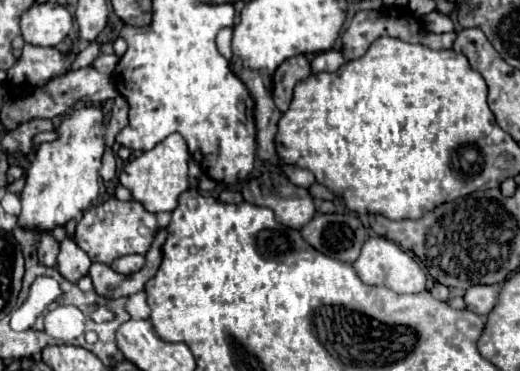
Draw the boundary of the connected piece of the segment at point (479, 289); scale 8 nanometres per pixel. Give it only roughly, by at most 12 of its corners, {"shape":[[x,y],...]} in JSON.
{"shape":[[474,285],[466,309],[486,317],[498,301],[498,285]]}

